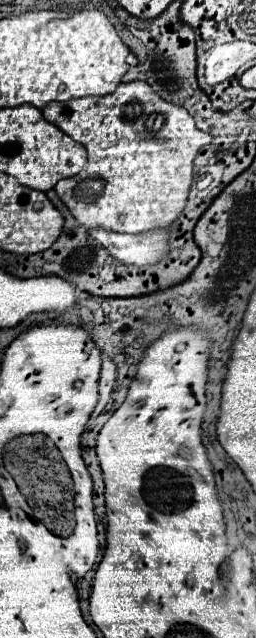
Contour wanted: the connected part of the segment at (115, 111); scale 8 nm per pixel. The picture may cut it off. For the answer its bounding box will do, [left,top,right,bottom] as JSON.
[43,81,211,233]

